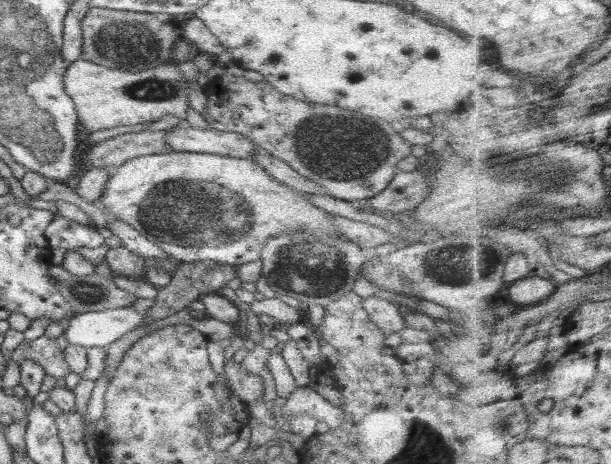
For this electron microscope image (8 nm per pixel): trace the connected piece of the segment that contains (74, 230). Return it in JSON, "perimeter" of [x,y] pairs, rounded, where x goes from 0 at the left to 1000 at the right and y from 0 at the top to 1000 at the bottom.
{"perimeter":[[[101,466],[80,481],[72,506],[85,537],[100,530],[110,541],[126,541],[131,530],[159,534],[170,524],[170,513],[155,491]]]}

